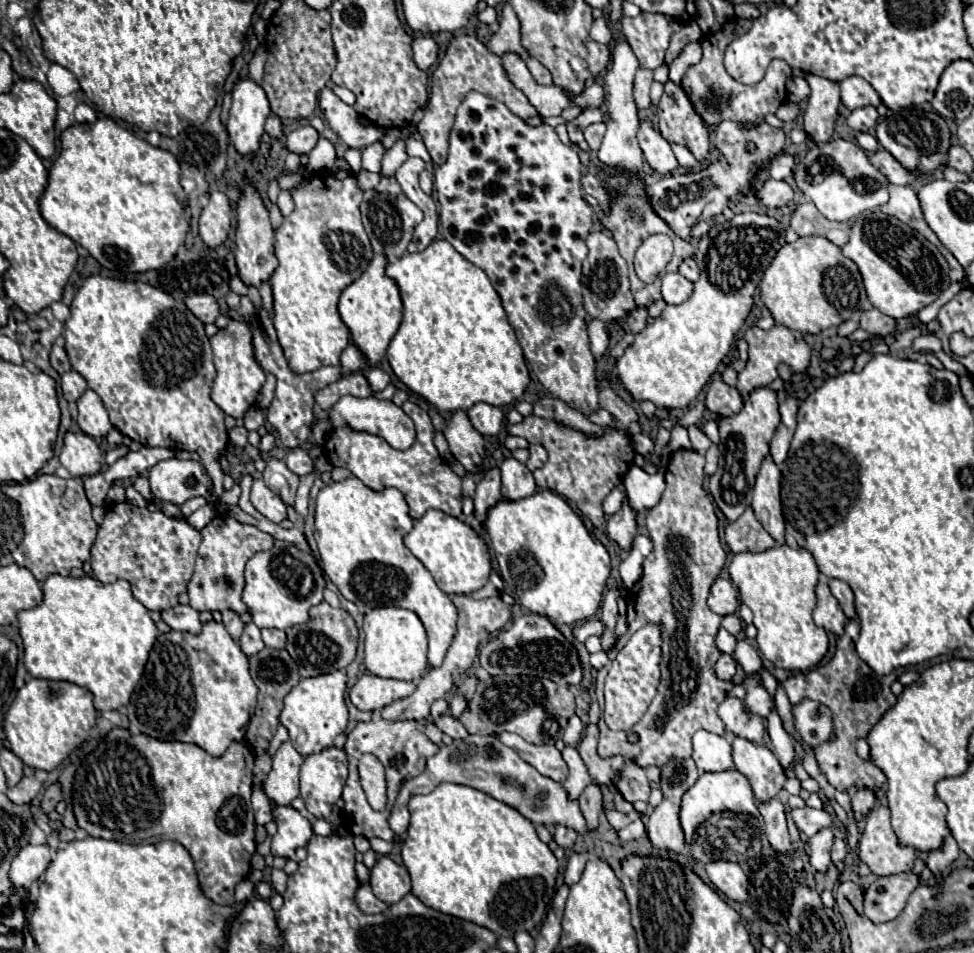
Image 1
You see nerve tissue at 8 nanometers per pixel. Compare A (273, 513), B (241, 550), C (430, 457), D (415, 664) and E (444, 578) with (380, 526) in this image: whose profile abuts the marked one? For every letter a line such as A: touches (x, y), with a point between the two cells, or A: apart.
A: apart
B: apart
C: touches (382, 489)
D: touches (417, 617)
E: touches (421, 561)

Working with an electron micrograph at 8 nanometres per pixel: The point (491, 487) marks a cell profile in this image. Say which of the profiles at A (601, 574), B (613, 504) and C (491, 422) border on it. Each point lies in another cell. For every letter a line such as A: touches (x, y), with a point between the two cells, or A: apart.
A: touches (487, 512)
B: apart
C: apart

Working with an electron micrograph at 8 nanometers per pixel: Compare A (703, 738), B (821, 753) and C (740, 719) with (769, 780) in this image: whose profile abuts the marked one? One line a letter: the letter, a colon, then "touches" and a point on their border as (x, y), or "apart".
A: touches (731, 753)
B: apart
C: touches (748, 739)

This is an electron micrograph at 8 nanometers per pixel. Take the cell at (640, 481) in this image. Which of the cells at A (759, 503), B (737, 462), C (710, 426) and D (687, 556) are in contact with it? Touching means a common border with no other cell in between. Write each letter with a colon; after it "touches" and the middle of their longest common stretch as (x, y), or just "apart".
A: apart
B: apart
C: apart
D: touches (662, 493)

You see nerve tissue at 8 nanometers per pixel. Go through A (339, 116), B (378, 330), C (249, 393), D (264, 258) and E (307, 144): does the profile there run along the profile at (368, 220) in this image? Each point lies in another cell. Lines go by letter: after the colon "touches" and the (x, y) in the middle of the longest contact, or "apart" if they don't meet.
A: apart
B: touches (381, 252)
C: apart
D: apart
E: apart

